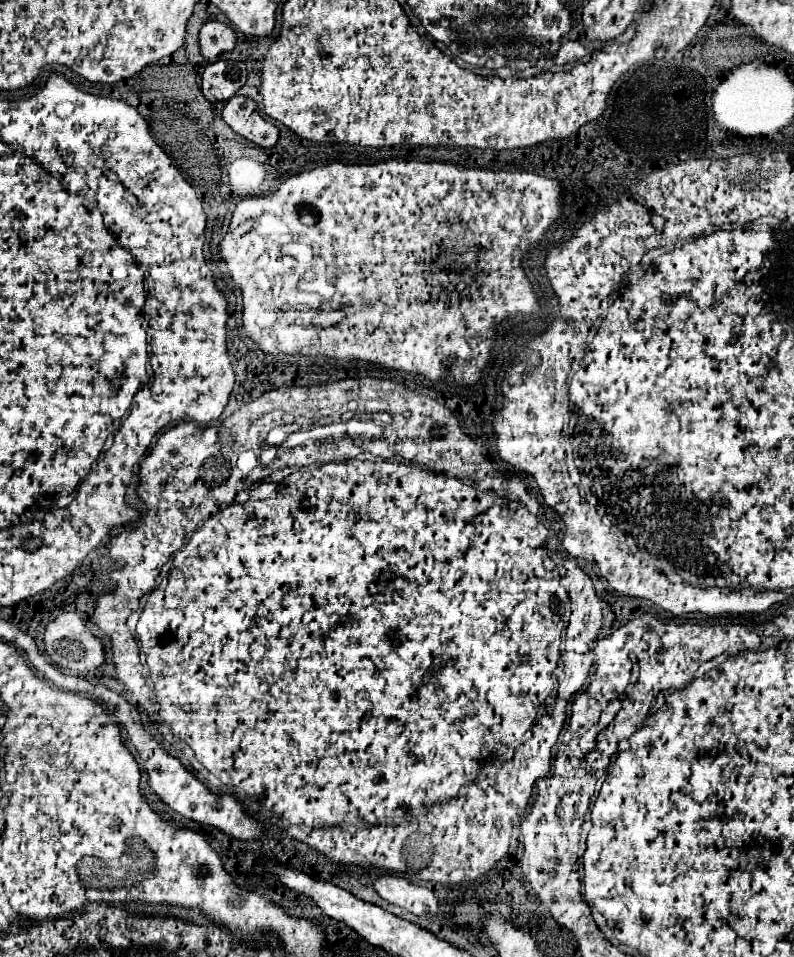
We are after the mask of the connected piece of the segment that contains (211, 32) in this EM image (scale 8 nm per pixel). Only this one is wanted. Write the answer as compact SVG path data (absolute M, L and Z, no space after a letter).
M208 21L200 29L200 51L206 59L216 59L220 53L232 51L236 45L236 33L230 25L220 21Z

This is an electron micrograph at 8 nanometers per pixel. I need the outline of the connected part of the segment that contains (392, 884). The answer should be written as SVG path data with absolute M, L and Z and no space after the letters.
M382 875L382 877L372 879L372 887L382 899L402 909L408 909L414 915L428 915L438 909L438 901L434 893L426 887L410 883L408 879L394 877L394 875Z

